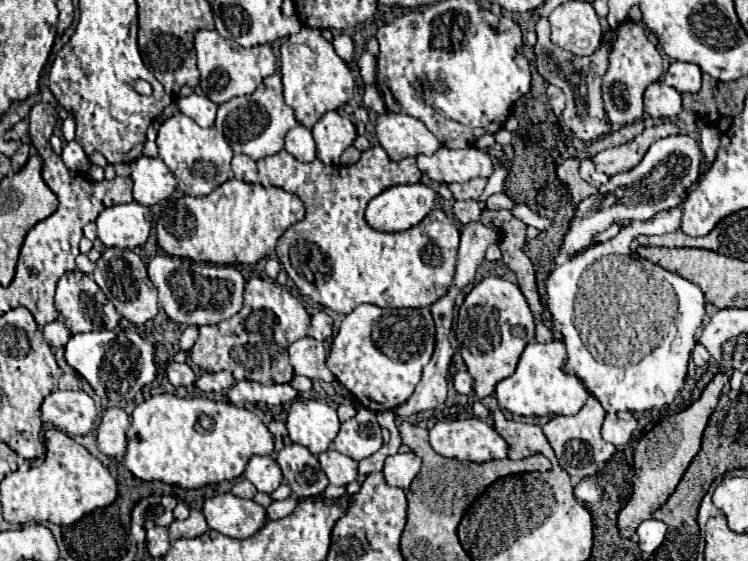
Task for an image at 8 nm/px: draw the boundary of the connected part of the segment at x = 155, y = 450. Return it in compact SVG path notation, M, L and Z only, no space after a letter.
M158 394L138 404L132 412L132 424L126 432L128 448L124 454L124 466L140 480L160 480L176 484L180 488L200 488L206 484L218 484L222 480L236 480L242 476L248 460L256 454L268 456L274 450L270 430L254 412L238 408L230 402L216 402L210 398L180 398L176 394Z

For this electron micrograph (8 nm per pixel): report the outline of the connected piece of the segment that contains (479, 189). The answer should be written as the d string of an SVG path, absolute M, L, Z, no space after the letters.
M474 178L464 184L450 184L450 190L456 200L478 200L480 194L484 192L486 182L488 182L486 178Z

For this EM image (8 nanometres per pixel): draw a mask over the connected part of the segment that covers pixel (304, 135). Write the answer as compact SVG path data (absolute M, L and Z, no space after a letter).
M296 124L288 134L286 134L286 150L300 162L312 162L316 158L316 146L314 146L314 138L312 132L302 126Z

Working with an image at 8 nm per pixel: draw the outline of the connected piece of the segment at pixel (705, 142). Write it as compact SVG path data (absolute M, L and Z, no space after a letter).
M706 126L702 130L702 150L704 150L704 166L710 166L716 158L716 150L720 146L720 130L716 126Z

